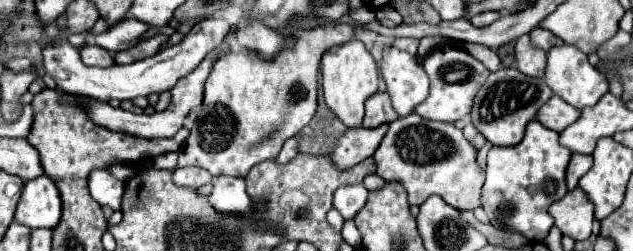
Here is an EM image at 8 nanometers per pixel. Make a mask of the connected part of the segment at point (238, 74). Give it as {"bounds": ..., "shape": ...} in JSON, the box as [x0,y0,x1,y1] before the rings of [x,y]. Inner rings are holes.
{"bounds":[178,24,356,178],"shape":[[[324,24],[322,28],[308,30],[296,34],[296,46],[294,50],[284,50],[278,60],[268,62],[260,60],[260,56],[252,52],[226,52],[220,56],[206,80],[206,92],[204,92],[204,104],[198,120],[192,126],[192,132],[184,146],[180,148],[178,168],[184,166],[198,166],[208,170],[214,178],[228,174],[244,178],[252,166],[274,160],[280,154],[282,144],[296,136],[314,116],[316,104],[318,104],[318,68],[320,58],[324,50],[336,44],[346,44],[356,36],[354,26],[350,24]]]}

